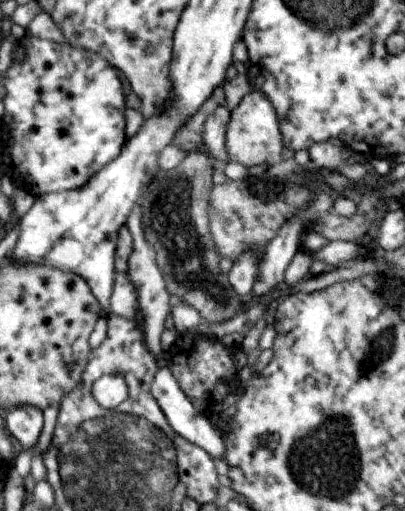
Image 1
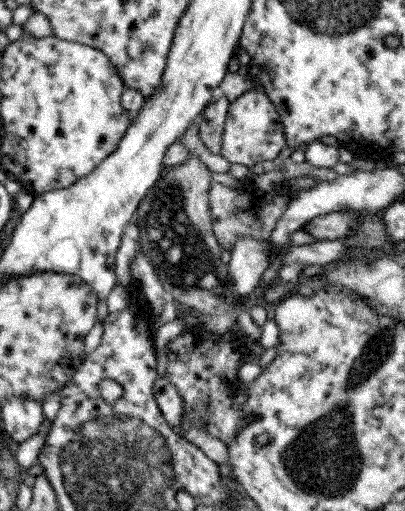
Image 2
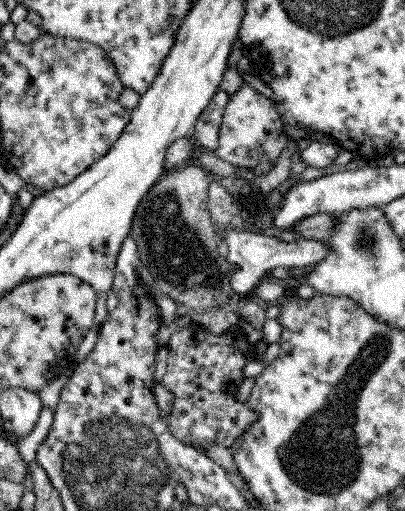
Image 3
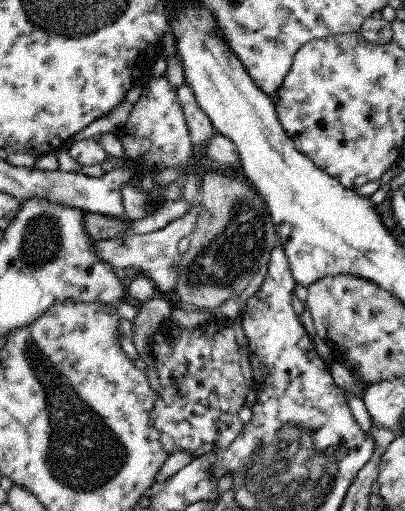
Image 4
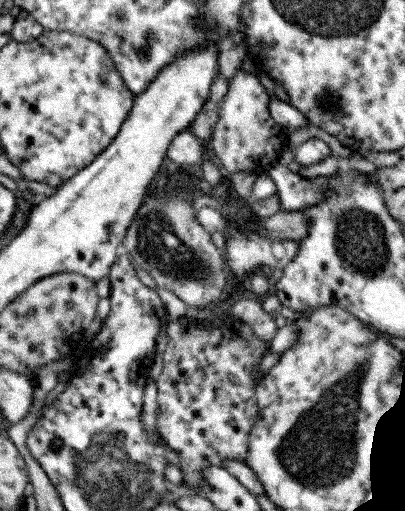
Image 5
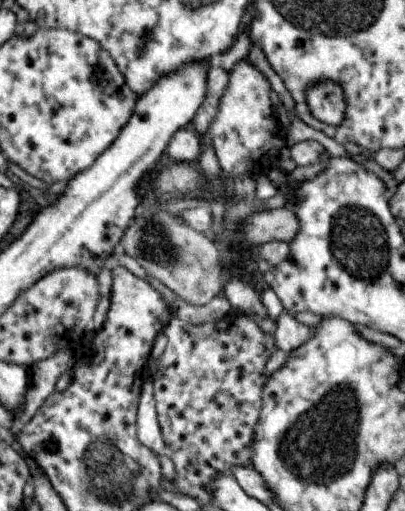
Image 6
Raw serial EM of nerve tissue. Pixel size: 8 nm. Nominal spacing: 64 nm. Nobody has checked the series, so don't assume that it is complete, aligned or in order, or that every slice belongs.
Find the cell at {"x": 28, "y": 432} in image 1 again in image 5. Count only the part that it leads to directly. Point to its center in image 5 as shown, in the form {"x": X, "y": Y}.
{"x": 13, "y": 394}

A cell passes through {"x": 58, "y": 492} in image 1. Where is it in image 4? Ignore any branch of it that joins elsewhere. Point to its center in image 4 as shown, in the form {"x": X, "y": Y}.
{"x": 291, "y": 465}

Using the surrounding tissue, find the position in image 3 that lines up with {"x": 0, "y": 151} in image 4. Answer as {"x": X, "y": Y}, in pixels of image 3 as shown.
{"x": 404, "y": 151}

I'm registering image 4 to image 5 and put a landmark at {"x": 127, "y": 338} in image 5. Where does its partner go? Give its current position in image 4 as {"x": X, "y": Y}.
{"x": 277, "y": 338}

